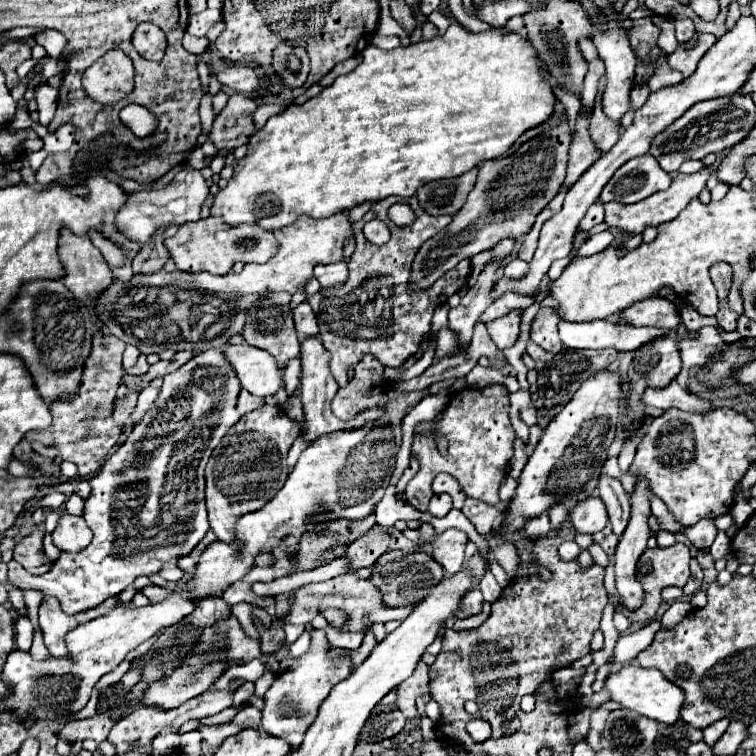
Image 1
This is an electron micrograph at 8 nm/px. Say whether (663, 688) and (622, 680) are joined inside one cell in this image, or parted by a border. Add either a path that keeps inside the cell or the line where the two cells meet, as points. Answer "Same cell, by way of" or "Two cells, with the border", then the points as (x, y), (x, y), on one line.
Same cell, by way of (649, 690)

